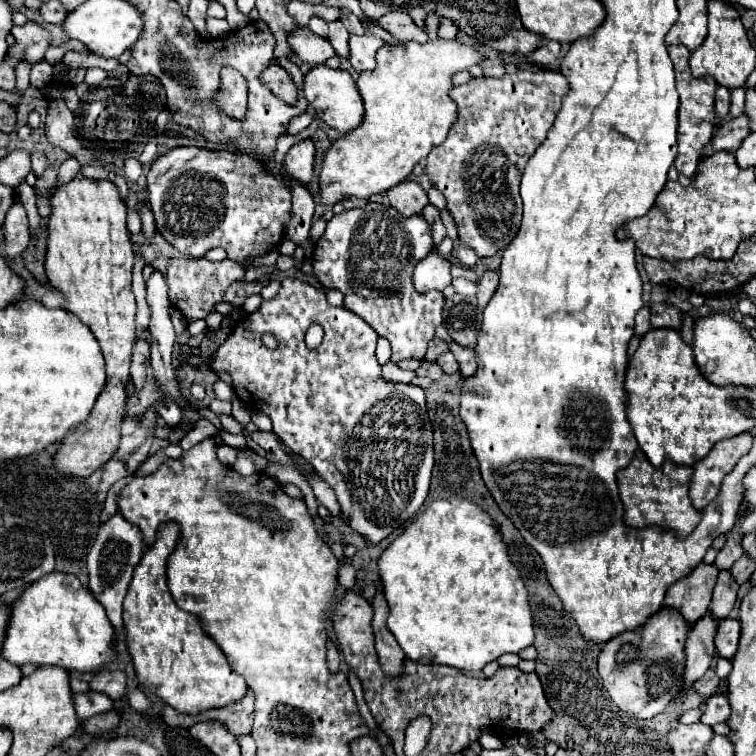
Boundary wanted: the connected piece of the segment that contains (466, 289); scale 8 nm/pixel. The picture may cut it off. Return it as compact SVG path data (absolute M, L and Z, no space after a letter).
M465 278L453 279L452 286L455 288L456 293L465 297L474 297L478 290L478 284L476 282L469 281Z

